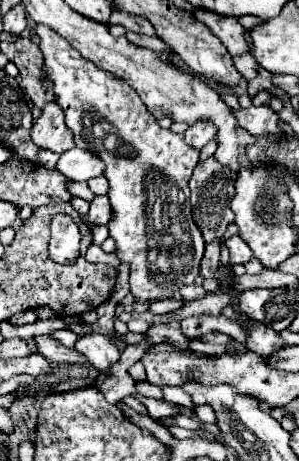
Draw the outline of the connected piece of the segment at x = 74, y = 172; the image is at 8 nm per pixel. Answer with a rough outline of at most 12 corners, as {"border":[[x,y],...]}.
{"border":[[74,147],[60,155],[56,169],[70,181],[102,175],[94,153]]}

